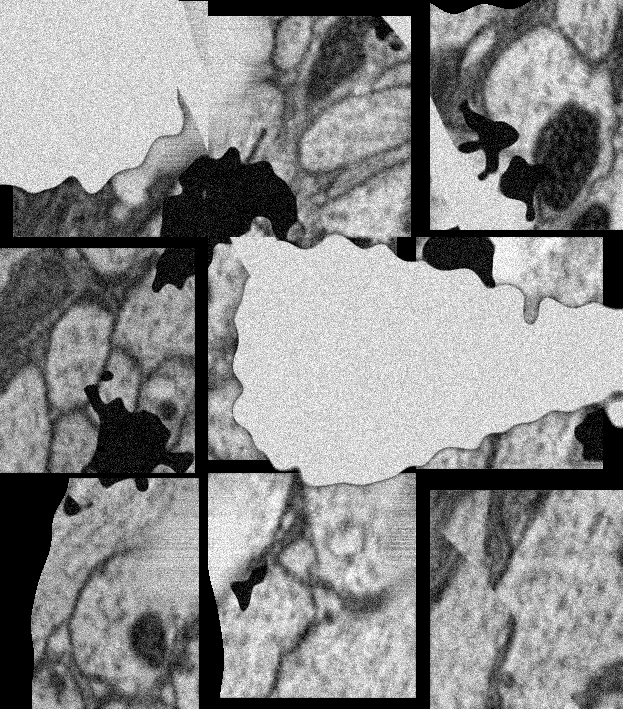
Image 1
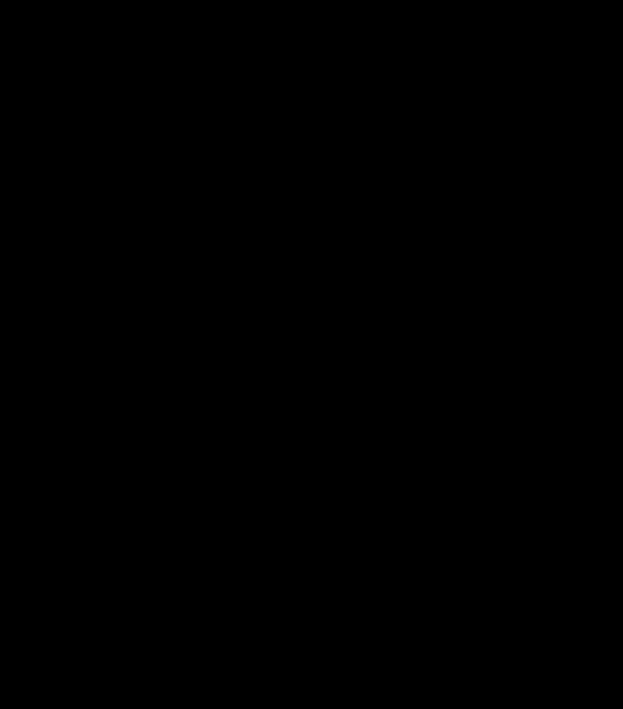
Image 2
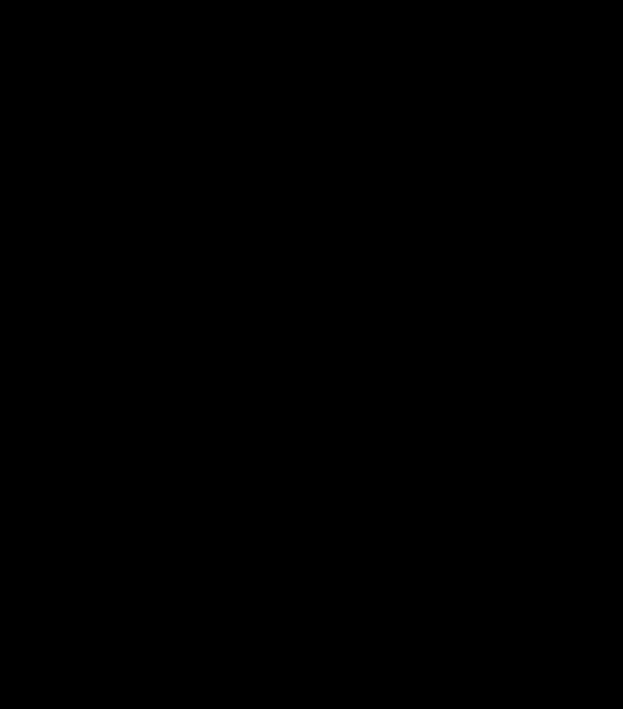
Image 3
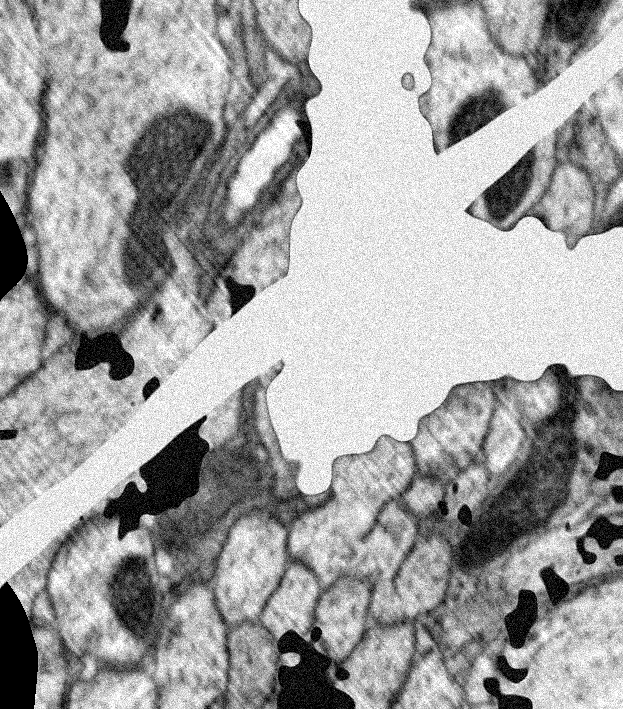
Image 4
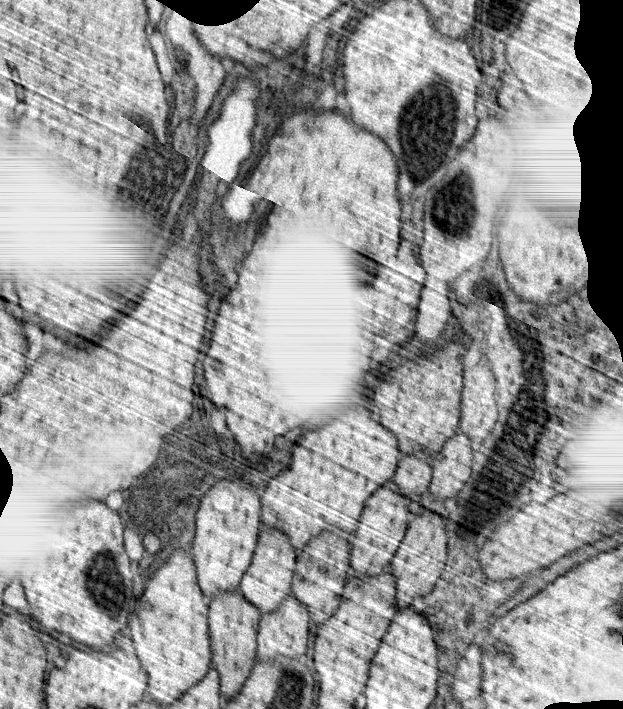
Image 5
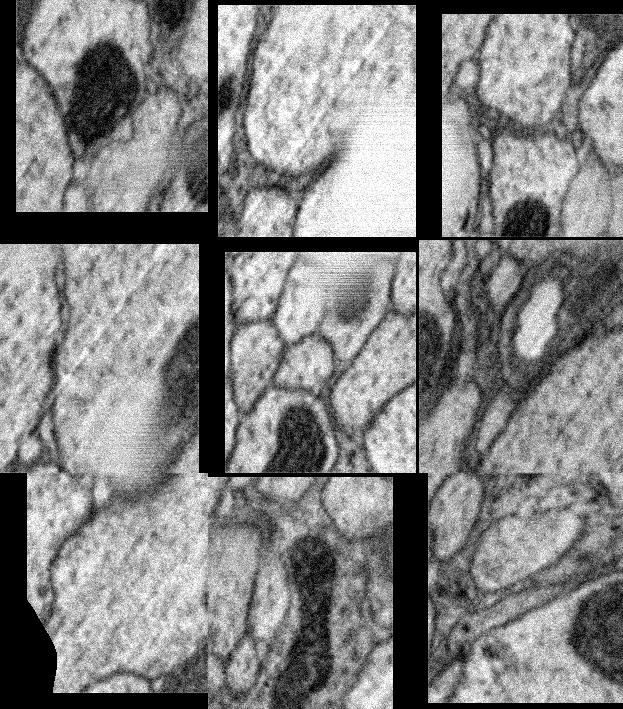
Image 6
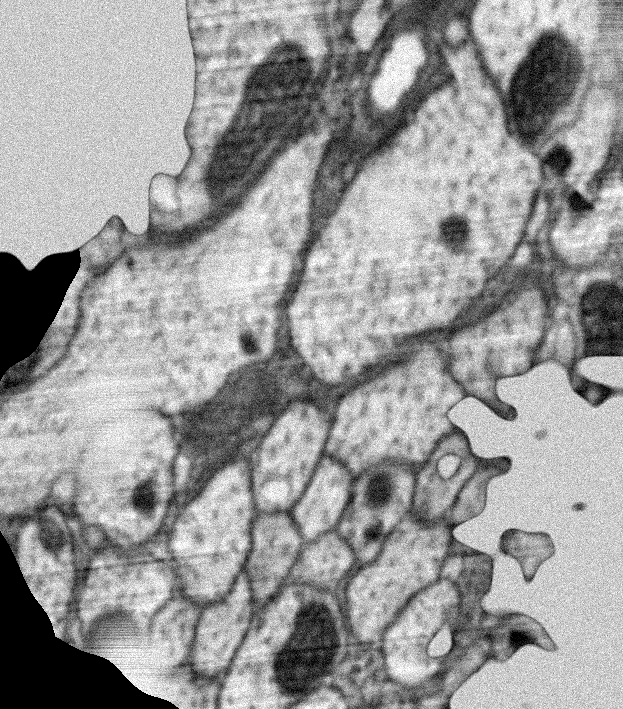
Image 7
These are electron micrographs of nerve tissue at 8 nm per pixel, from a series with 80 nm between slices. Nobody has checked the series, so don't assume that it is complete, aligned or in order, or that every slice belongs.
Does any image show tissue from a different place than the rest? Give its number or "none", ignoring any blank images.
none

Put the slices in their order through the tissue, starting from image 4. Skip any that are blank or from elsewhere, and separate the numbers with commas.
4, 5, 1, 7, 6

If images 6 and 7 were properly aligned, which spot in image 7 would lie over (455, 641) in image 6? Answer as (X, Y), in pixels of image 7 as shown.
(475, 624)

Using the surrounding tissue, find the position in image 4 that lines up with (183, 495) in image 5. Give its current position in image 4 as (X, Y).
(216, 511)

